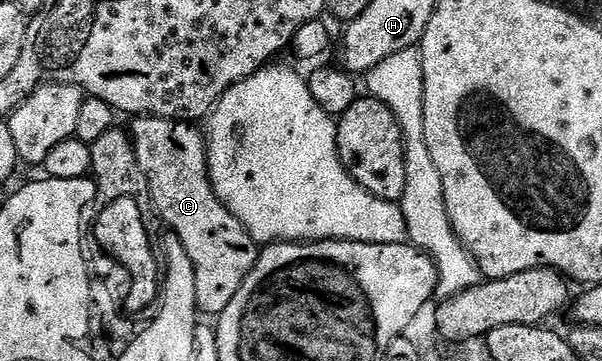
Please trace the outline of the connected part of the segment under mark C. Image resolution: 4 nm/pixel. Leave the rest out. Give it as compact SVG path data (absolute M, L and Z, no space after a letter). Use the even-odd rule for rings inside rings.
M139 116L129 126L131 142L135 145L137 162L141 164L141 175L147 178L146 193L151 199L154 213L163 217L166 229L179 237L185 244L185 252L189 252L189 260L193 260L193 272L197 276L197 308L200 315L218 316L229 308L229 300L237 296L241 284L245 284L245 276L253 272L253 264L257 264L260 247L249 236L249 232L221 204L221 200L211 187L211 173L207 171L207 144L205 134L198 125L189 122L176 122L173 118L152 118Z

